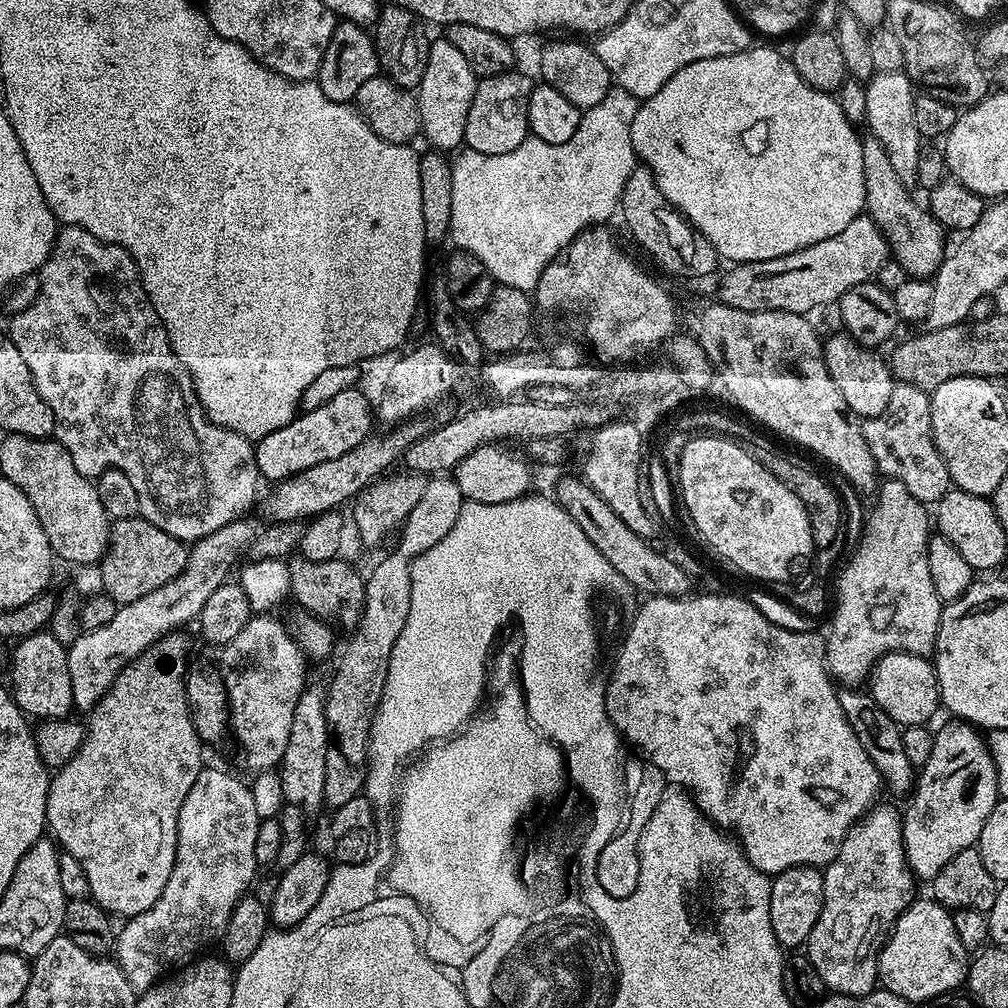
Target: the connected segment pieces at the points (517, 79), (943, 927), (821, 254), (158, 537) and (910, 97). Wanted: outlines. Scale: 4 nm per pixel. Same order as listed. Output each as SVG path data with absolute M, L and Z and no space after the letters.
M517 70L477 79L474 102L470 102L470 114L466 114L464 144L478 154L510 154L510 150L518 150L518 146L522 146L522 142L530 136L528 107L533 87L534 80Z
M917 898L912 905L896 920L896 927L884 943L884 949L880 952L880 974L879 983L885 989L902 998L913 1002L927 1002L935 1000L938 996L947 996L955 993L956 988L968 979L968 966L970 963L970 952L962 946L962 938L958 938L958 930L953 913L944 905L936 903L935 899Z
M861 214L834 238L826 238L817 244L806 246L769 260L752 260L748 264L737 263L724 276L720 284L719 303L738 310L782 310L783 312L811 313L811 308L823 304L835 305L846 290L869 283L876 271L890 258L888 240L872 217Z
M141 515L115 521L108 533L108 550L98 565L103 591L117 605L135 602L182 573L188 551L185 541L166 534L166 530L154 526Z
M907 71L899 72L876 72L874 77L866 84L866 128L871 135L876 136L882 146L886 146L886 154L890 157L890 162L894 166L894 171L898 173L898 178L909 186L917 183L918 162L922 155L922 137L918 130L918 125L914 122L914 102L918 95L914 87L914 81Z

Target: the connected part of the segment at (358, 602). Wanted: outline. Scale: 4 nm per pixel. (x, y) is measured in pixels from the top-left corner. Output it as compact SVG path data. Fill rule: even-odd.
M296 554L287 561L290 582L292 583L291 595L305 608L305 613L319 618L325 622L337 620L345 624L345 629L355 628L360 620L360 613L364 610L364 581L363 575L359 576L344 558L314 562L306 557Z

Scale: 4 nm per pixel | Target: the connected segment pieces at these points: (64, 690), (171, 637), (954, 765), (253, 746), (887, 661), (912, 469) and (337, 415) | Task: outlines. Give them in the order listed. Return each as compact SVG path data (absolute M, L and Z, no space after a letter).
M41 630L25 636L12 652L12 684L10 691L16 705L29 718L62 720L73 711L74 692L71 689L68 648L54 638L51 630Z
M180 630L171 631L149 646L131 664L126 665L113 682L112 687L96 704L86 720L86 731L82 746L62 767L55 769L48 781L48 797L46 798L46 828L54 837L55 843L63 851L68 852L86 870L86 882L91 899L113 917L131 918L150 910L158 898L162 898L162 890L166 890L166 882L170 882L170 870L174 870L176 847L178 846L178 814L182 810L182 802L186 802L186 794L190 794L190 786L198 782L198 774L206 767L204 761L205 745L196 732L192 716L188 712L188 695L184 689L186 679L186 661L188 656L188 640Z
M955 718L949 719L949 724L936 728L933 742L933 752L929 760L919 769L915 788L912 789L907 801L908 809L903 809L904 821L904 853L912 874L920 882L931 882L954 858L954 854L962 854L962 850L979 845L982 826L986 826L986 818L990 818L990 810L994 810L996 801L1001 799L998 790L998 774L994 766L994 758L988 749L987 739L981 729Z
M272 614L253 615L233 640L223 645L221 652L224 653L218 659L218 667L228 691L231 735L236 735L236 740L244 751L245 762L256 772L264 772L267 768L275 769L282 754L286 754L286 742L290 742L290 726L294 722L294 706L298 706L298 698L309 679L308 664L304 661L295 638L274 617Z
M912 652L886 653L871 670L870 691L876 704L902 726L927 725L936 708L941 707L940 687L933 661Z
M897 383L894 394L890 394L890 406L881 416L876 416L872 420L864 420L862 424L864 437L870 446L870 454L876 463L877 473L881 477L897 480L918 498L925 506L935 505L953 487L950 474L946 470L946 462L942 454L938 454L938 446L934 442L932 433L932 398L927 392L923 392L918 386L913 384Z
M359 387L342 390L342 394L330 398L330 402L318 406L318 410L300 412L286 426L255 441L256 468L261 477L279 482L302 470L310 470L310 466L318 466L318 462L330 462L330 458L338 458L367 440L373 431L374 408L360 391Z

